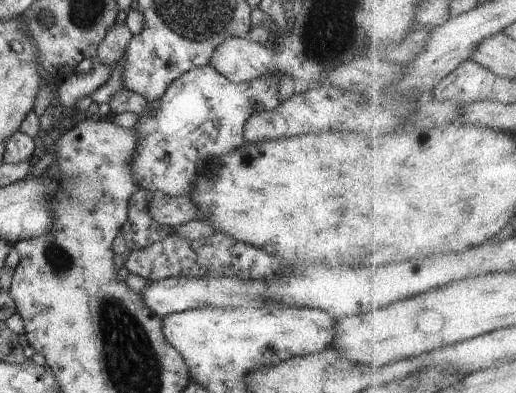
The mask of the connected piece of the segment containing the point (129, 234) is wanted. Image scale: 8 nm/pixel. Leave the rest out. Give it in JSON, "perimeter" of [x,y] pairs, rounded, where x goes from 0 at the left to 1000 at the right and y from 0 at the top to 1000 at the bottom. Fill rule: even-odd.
{"perimeter":[[[267,481],[248,511],[246,565],[234,578],[231,598],[240,606],[252,639],[281,631],[337,590],[335,583],[302,567],[291,552],[287,529],[297,499],[298,491],[293,486]]]}

